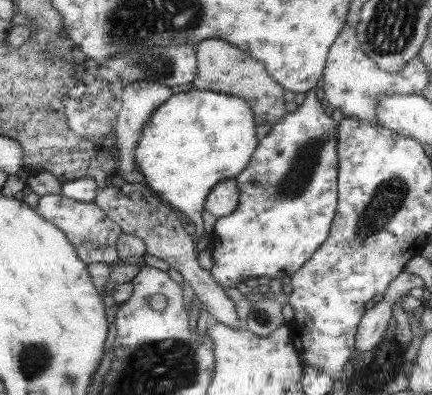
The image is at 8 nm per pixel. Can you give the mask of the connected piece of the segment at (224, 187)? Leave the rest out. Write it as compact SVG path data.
M237 177L222 179L211 188L210 195L206 197L205 209L219 219L233 213L240 199L241 190L238 188Z

